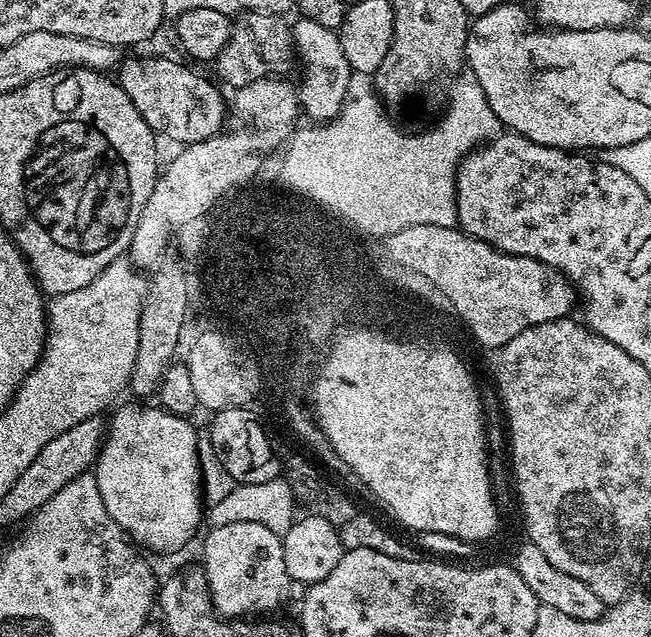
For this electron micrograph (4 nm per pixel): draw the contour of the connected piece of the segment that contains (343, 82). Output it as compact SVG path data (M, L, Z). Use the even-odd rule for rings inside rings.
M303 18L297 21L291 25L291 30L295 55L304 63L304 77L298 80L303 115L309 116L307 119L312 122L335 120L349 99L348 83L354 79L350 62L346 60L346 54L342 54L340 33L337 29L321 26L319 22Z

